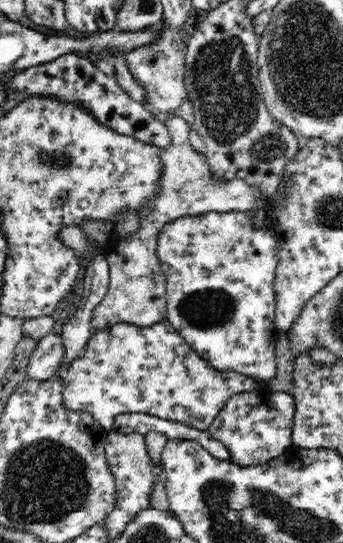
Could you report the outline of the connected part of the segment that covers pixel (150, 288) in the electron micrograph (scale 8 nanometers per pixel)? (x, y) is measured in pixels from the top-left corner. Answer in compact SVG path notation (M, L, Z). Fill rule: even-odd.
M170 115L164 120L163 125L170 133L171 143L160 151L161 177L159 178L159 193L147 202L147 205L139 212L139 230L128 237L119 237L114 250L106 252L106 260L109 266L109 287L106 296L102 298L99 305L92 311L92 327L97 330L108 330L118 323L130 323L135 326L152 326L166 319L166 279L162 274L159 258L157 257L157 238L164 225L168 225L178 218L186 215L204 214L204 212L230 212L242 211L249 213L258 205L267 203L266 198L260 196L260 192L253 186L246 184L244 180L234 178L229 181L218 181L210 173L210 165L205 161L204 154L196 152L189 142L188 133L192 126L188 126L178 115Z

